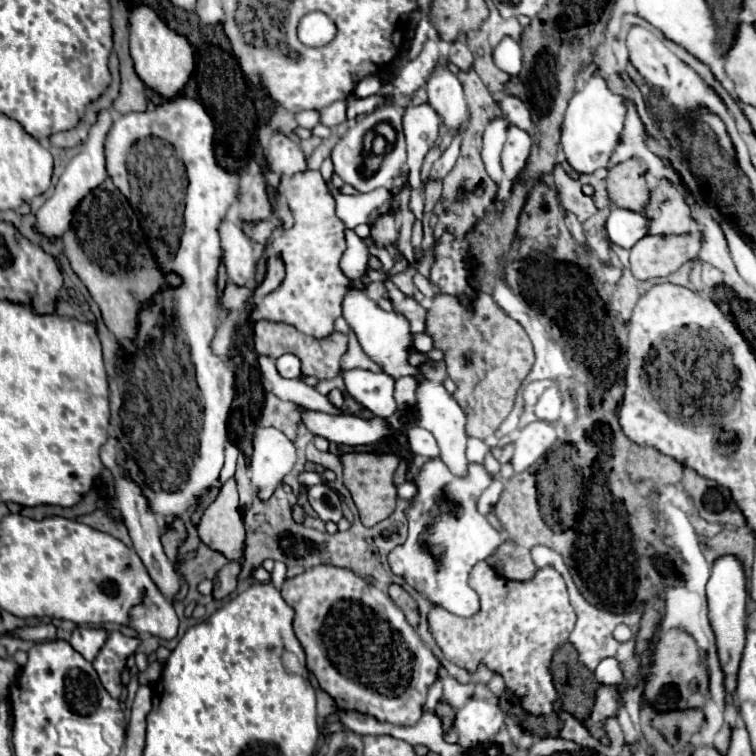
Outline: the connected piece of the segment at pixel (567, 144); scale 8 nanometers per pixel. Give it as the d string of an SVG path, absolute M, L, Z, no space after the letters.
M601 72L591 74L575 92L565 112L561 128L561 148L575 172L593 174L597 168L605 168L623 130L623 120L627 114L625 98L611 92L607 80Z

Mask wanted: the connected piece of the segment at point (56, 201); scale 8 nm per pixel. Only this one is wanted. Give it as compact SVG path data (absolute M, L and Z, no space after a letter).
M101 110L99 116L97 116L97 122L89 130L89 136L87 136L81 152L67 164L63 176L59 178L55 194L39 208L39 212L37 212L37 224L35 224L37 232L61 238L63 230L67 230L67 222L71 222L71 210L75 210L75 206L79 204L79 198L83 198L83 194L87 194L87 190L93 190L95 186L99 186L107 178L103 144L105 144L107 132L111 130L111 124L113 124L111 110Z

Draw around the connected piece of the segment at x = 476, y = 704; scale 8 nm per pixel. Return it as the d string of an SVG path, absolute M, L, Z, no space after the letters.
M471 698L463 708L457 710L455 730L463 748L475 748L491 742L491 738L503 726L503 712L489 700Z

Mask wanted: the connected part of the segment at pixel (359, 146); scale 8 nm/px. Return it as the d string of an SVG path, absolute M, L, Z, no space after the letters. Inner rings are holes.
M395 106L377 108L377 110L373 110L371 114L365 114L365 118L361 118L361 120L337 142L337 146L335 146L333 152L331 152L331 158L333 158L333 164L335 164L335 172L341 176L341 180L343 180L345 184L353 186L357 192L371 192L371 190L375 190L375 188L389 188L389 186L391 186L391 180L401 172L401 168L403 168L405 160L407 160L401 116L403 116L403 114L401 114ZM381 122L387 122L387 124L395 130L397 140L395 140L391 152L389 152L389 154L383 158L383 162L379 164L379 168L373 170L373 172L369 172L369 170L365 168L365 160L363 160L363 136L365 136L369 130L373 130L377 124L381 124Z

